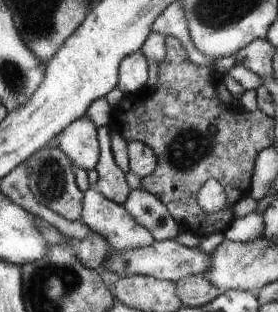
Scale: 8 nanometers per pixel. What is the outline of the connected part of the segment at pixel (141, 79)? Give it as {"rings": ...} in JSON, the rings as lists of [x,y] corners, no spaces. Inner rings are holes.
{"rings":[[[137,51],[121,62],[119,69],[119,89],[130,97],[148,87],[149,65],[143,51]]]}

